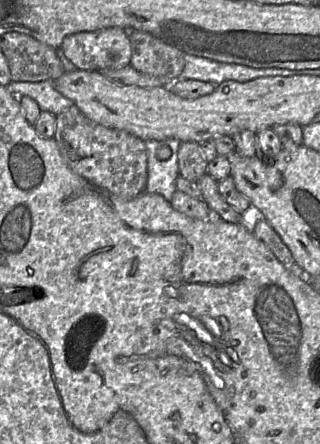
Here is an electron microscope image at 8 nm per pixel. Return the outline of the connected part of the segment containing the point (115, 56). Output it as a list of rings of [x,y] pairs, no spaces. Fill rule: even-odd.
[[[119,27],[68,35],[60,49],[77,69],[86,71],[123,69],[132,57],[130,39]]]

